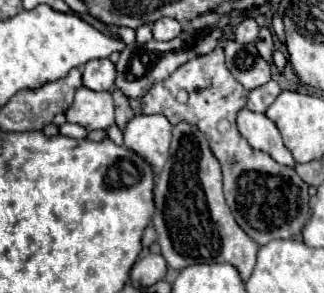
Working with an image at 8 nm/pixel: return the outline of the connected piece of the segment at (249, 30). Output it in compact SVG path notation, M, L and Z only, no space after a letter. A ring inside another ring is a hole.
M244 19L234 31L234 41L238 41L238 43L254 43L256 37L258 37L258 29L260 27L256 25L254 19Z

